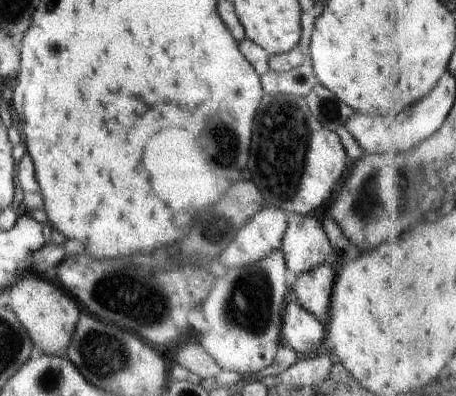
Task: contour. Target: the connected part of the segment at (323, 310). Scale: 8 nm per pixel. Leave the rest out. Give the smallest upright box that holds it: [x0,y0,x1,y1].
[290,261,335,327]

